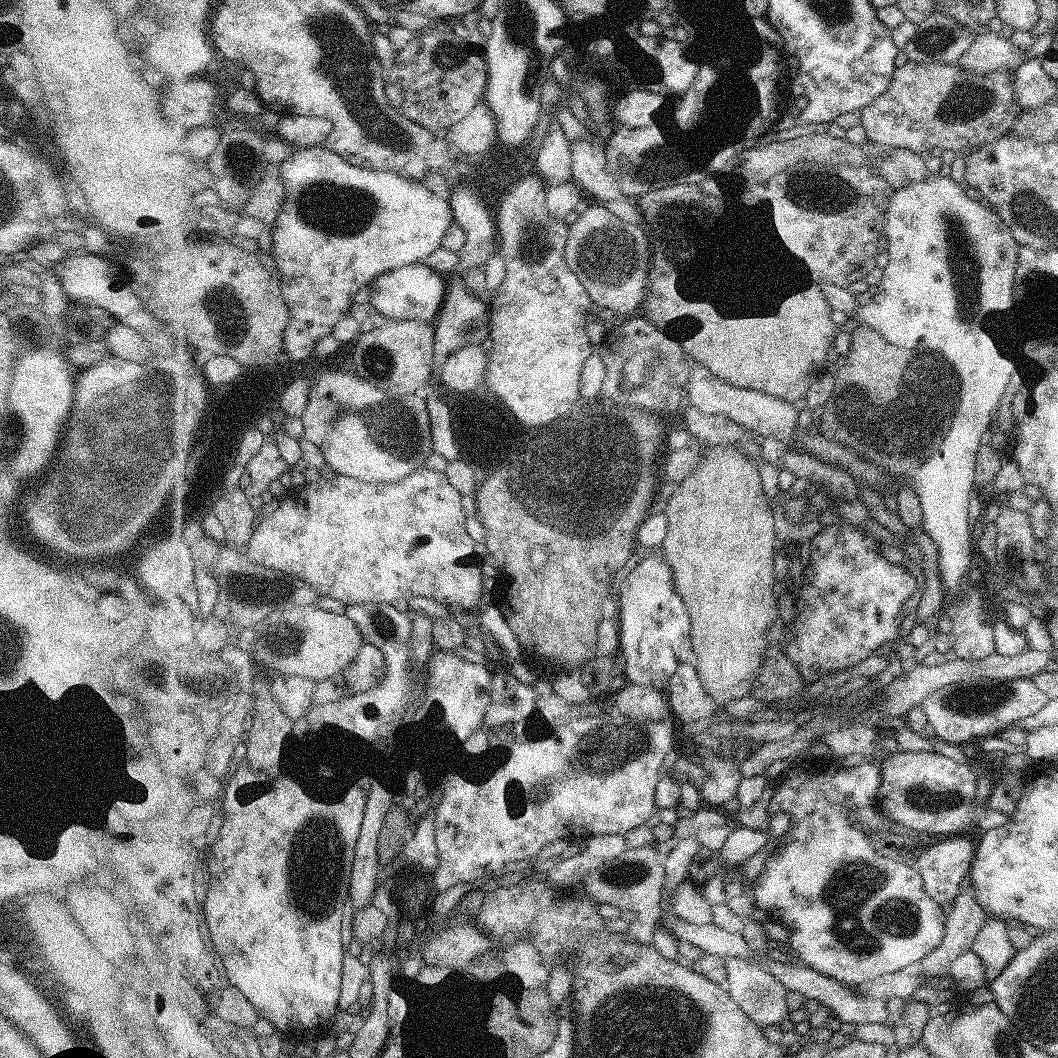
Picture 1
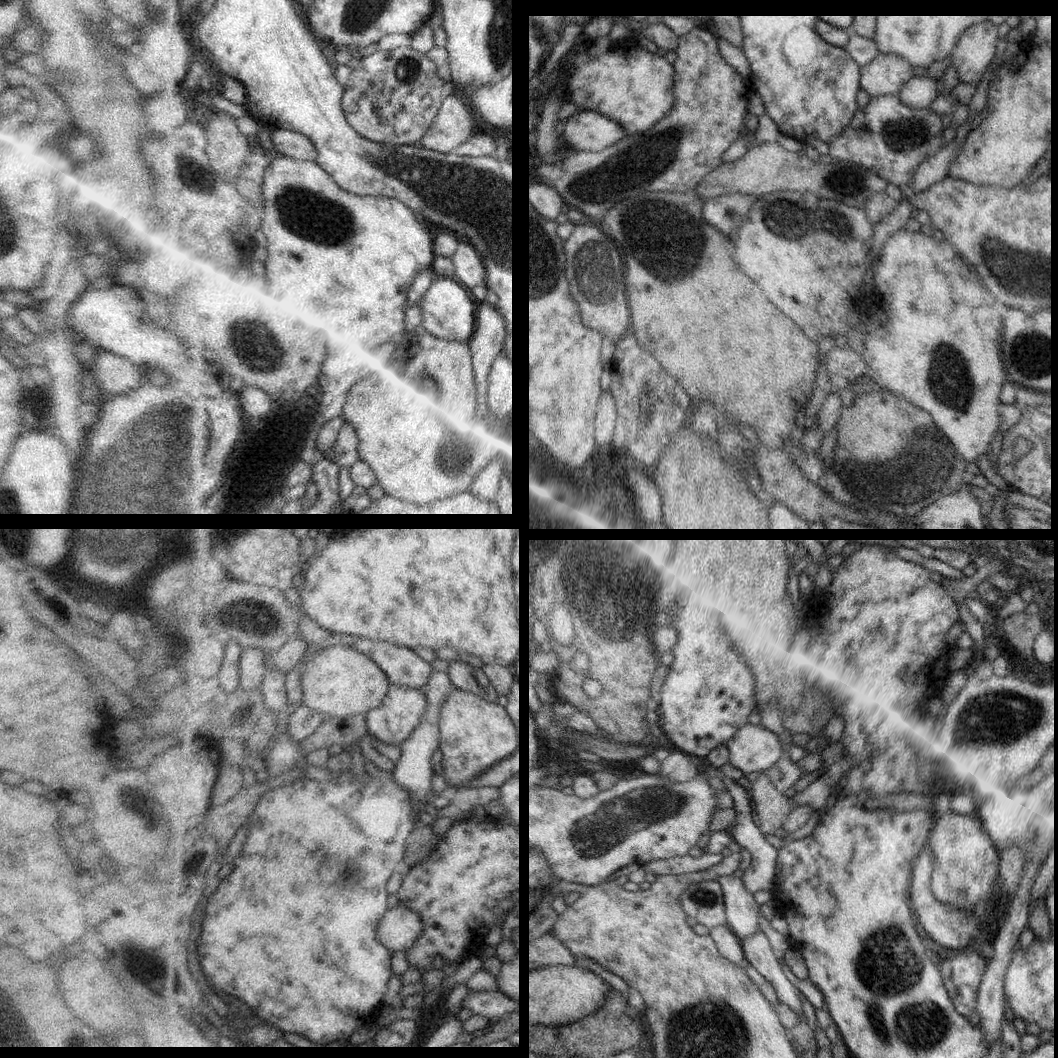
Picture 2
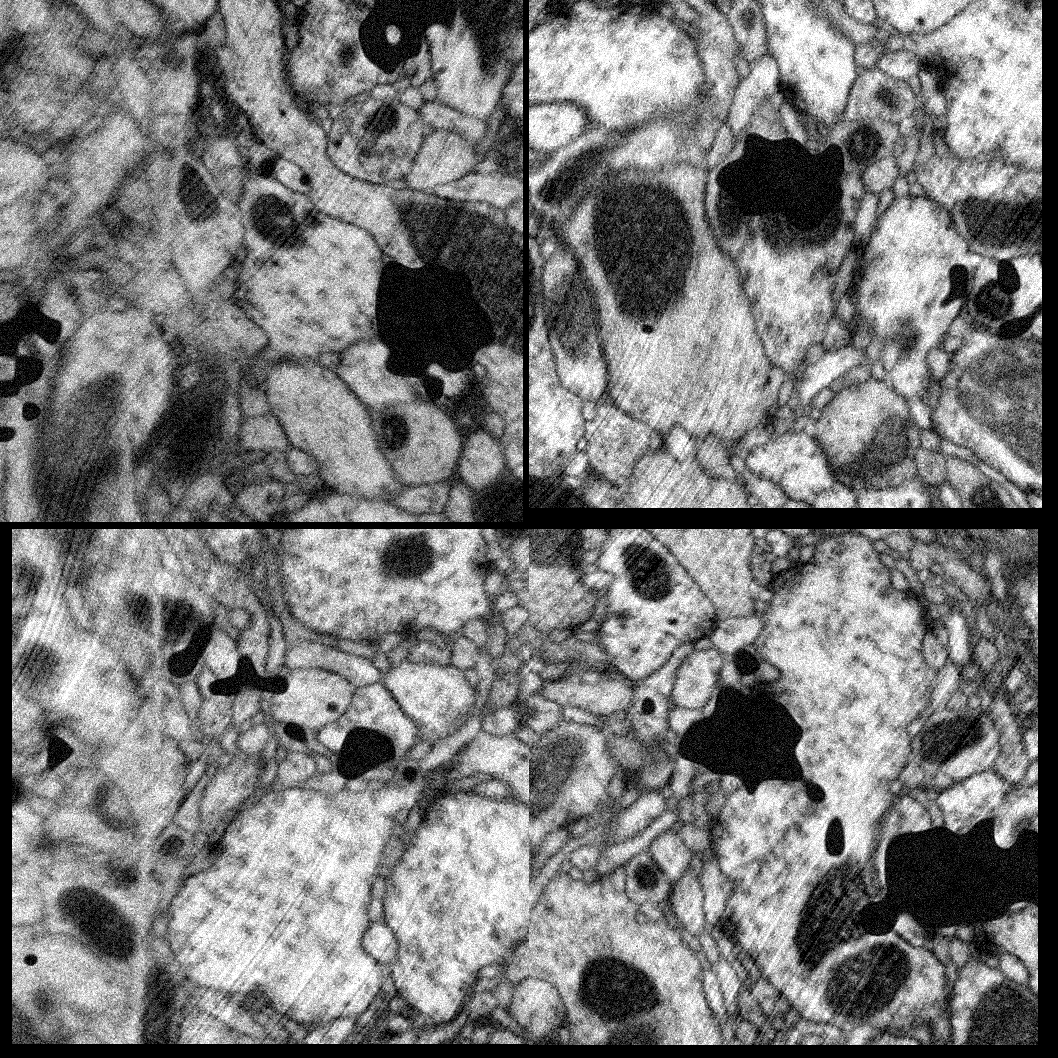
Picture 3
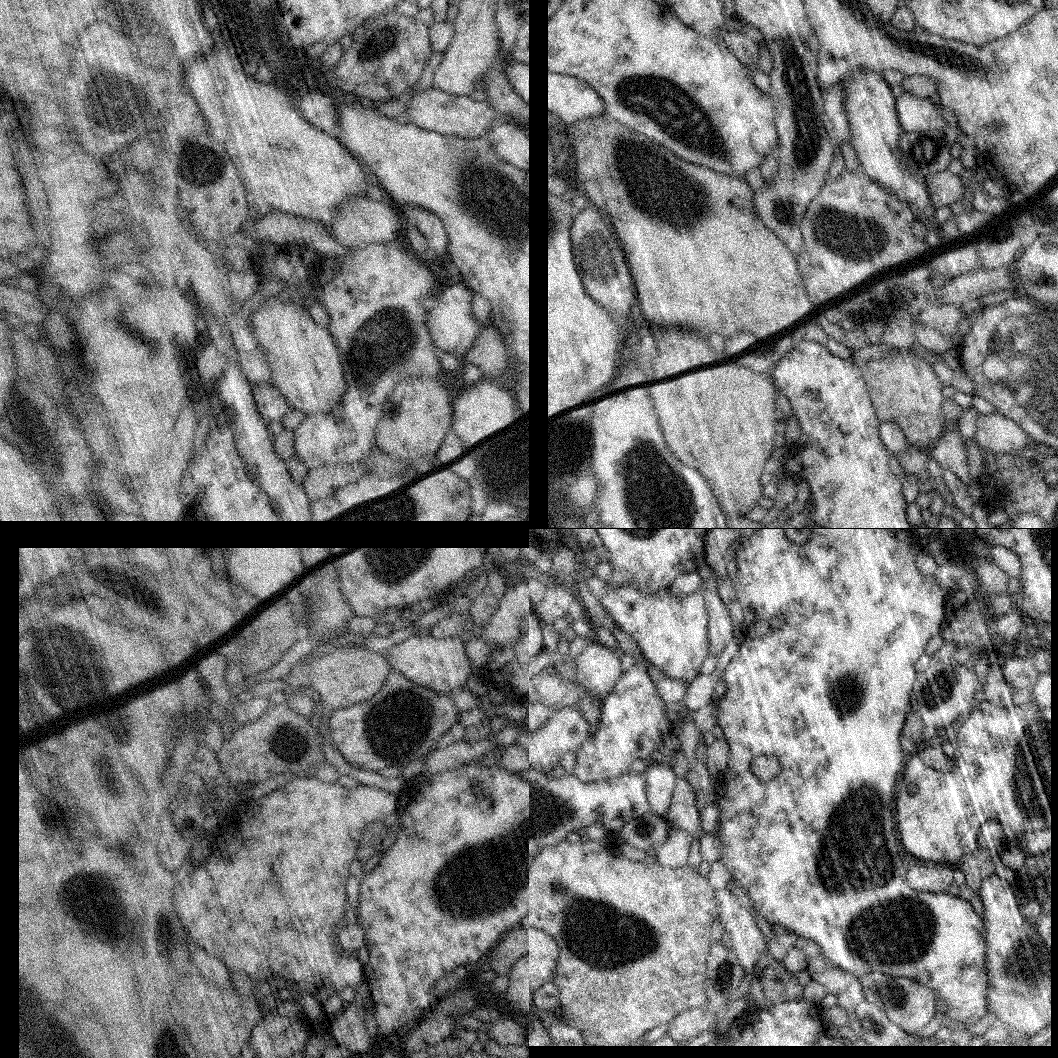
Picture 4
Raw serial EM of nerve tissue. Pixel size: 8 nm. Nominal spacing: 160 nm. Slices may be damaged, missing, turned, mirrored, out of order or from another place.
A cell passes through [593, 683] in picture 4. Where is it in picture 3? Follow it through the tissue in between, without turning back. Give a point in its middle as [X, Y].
[607, 697]

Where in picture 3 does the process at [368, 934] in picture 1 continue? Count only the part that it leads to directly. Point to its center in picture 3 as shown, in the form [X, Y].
[381, 942]

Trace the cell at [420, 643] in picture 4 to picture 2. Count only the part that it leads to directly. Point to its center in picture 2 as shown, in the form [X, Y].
[477, 730]

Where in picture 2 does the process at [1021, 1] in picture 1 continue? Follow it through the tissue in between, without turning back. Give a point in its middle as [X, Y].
[975, 54]

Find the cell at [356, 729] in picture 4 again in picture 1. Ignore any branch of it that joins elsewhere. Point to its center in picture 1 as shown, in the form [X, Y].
[369, 668]

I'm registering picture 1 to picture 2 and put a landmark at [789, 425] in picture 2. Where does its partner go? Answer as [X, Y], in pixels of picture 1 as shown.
[801, 379]

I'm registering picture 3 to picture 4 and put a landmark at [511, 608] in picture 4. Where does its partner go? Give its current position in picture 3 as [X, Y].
[508, 623]

